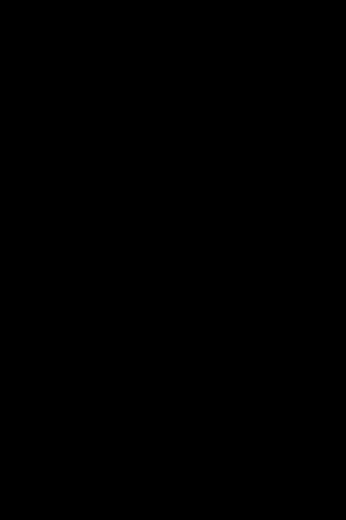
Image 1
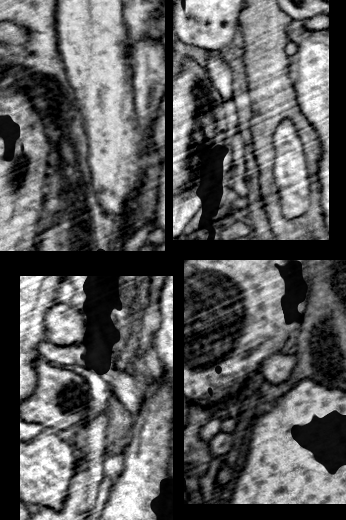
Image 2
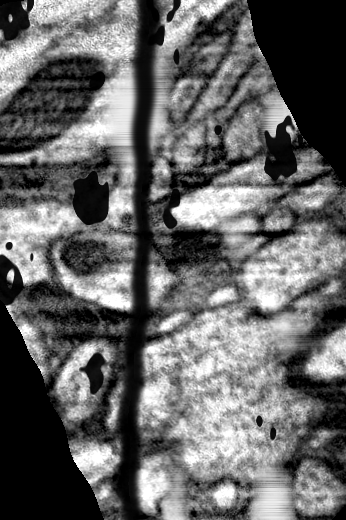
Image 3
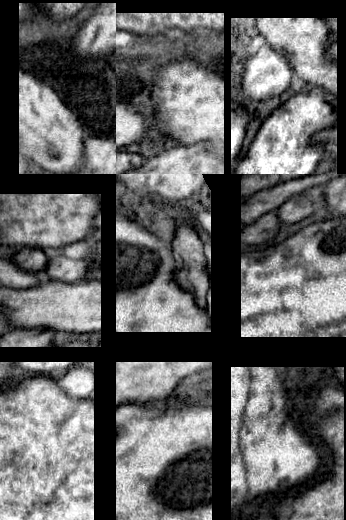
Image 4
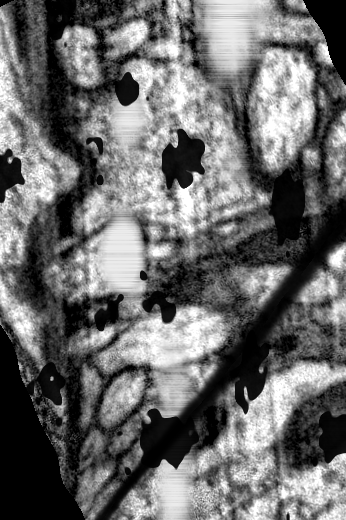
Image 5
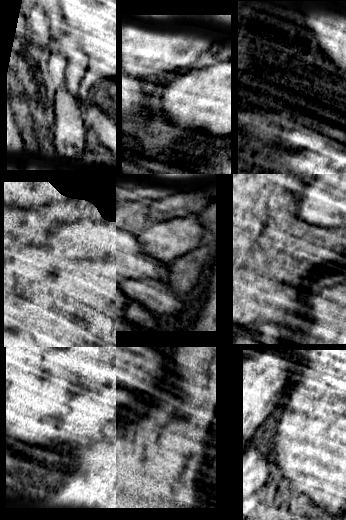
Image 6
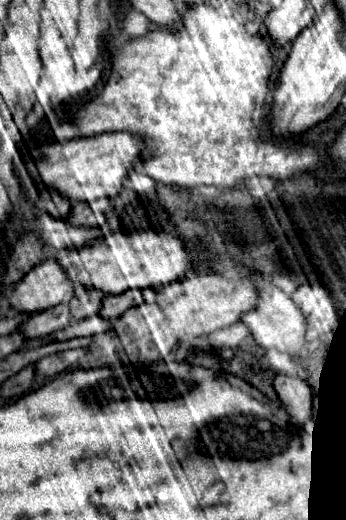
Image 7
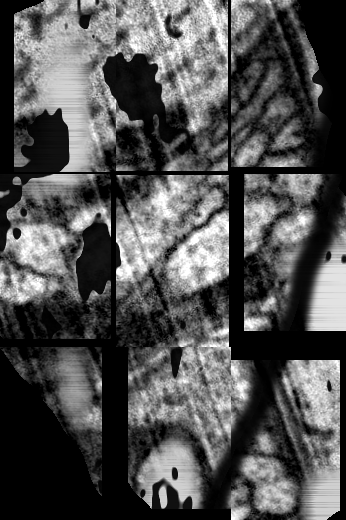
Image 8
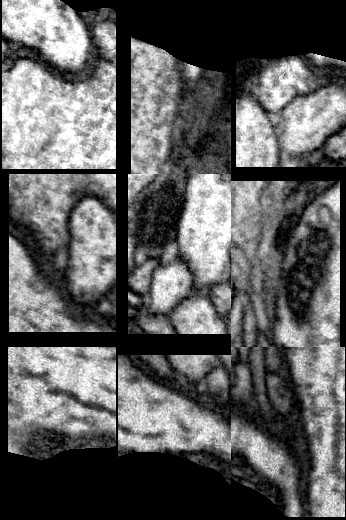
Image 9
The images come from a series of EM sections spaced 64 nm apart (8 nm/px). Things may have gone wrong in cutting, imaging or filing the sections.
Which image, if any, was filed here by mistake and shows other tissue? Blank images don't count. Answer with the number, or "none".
2

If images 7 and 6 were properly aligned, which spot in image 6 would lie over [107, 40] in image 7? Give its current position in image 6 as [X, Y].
[291, 319]

